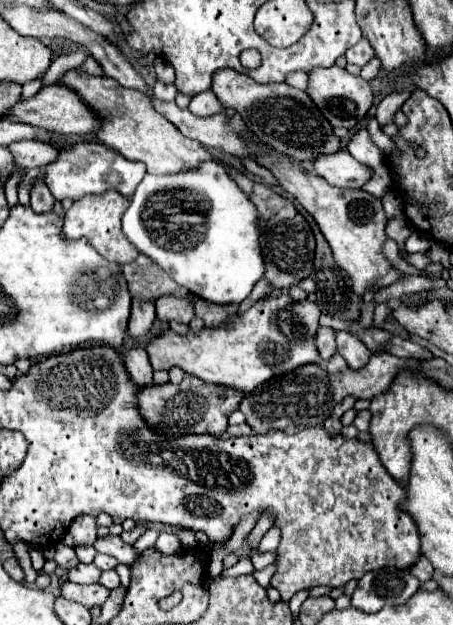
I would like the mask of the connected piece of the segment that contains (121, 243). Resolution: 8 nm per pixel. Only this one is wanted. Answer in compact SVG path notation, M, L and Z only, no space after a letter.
M107 191L99 197L85 197L83 201L75 201L71 209L65 213L65 225L63 225L65 239L75 241L85 237L97 249L99 255L103 255L107 261L113 261L117 265L127 265L135 261L139 253L121 231L121 217L127 205L129 205L129 199L123 199L121 193L115 193L115 191Z

